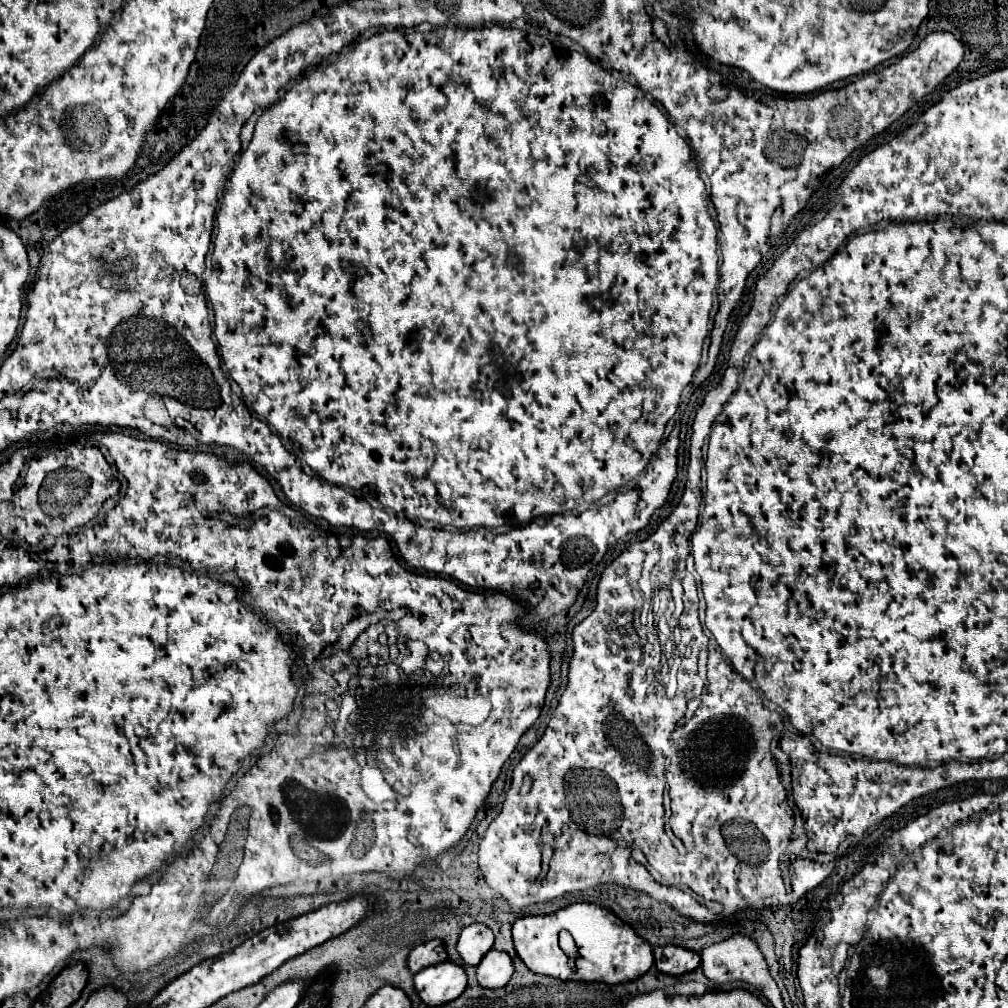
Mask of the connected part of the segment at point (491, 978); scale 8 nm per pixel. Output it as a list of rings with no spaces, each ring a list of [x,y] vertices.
[[[490,950],[476,968],[476,980],[482,988],[502,988],[508,984],[514,964],[506,952]]]

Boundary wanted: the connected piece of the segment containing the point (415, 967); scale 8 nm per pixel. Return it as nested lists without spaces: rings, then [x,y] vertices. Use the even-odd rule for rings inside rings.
[[[430,940],[430,942],[424,942],[420,946],[416,946],[408,958],[406,958],[406,964],[408,964],[408,970],[412,974],[420,972],[422,968],[428,968],[428,966],[434,966],[434,964],[440,964],[446,960],[446,950],[444,950],[444,944],[442,940]]]

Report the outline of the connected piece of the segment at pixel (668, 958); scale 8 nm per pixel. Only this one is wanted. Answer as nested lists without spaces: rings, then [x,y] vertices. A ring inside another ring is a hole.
[[[660,946],[654,950],[654,960],[656,968],[670,976],[682,976],[700,966],[700,956],[696,952],[678,946]]]

